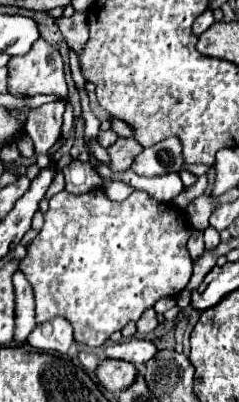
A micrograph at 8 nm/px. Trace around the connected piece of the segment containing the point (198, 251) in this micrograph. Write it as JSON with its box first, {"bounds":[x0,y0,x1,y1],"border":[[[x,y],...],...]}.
{"bounds":[188,228,204,262],"border":[[[192,228],[190,242],[188,242],[188,252],[190,252],[190,256],[192,256],[192,262],[196,262],[196,260],[202,256],[202,252],[204,252],[202,232],[198,232],[198,230],[194,230],[194,228]]]}

